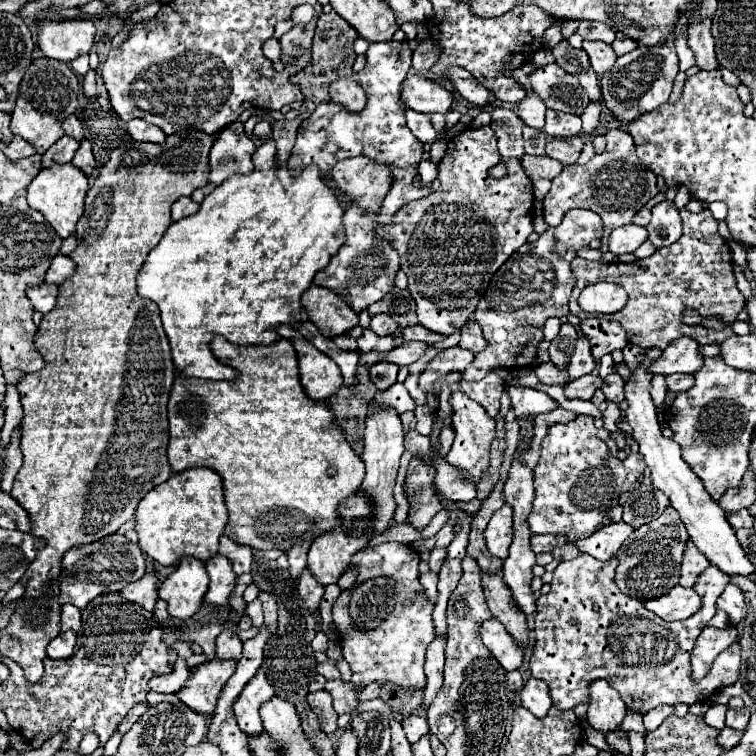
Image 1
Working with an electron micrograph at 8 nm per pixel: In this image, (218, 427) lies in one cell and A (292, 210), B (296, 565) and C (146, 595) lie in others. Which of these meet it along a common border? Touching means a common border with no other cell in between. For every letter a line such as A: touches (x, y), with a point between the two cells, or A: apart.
A: touches (225, 362)
B: touches (295, 544)
C: apart

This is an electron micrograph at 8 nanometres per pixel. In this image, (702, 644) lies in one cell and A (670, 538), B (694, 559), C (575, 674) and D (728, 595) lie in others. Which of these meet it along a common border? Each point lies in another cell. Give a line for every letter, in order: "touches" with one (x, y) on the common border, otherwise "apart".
A: apart
B: apart
C: touches (713, 660)
D: touches (727, 619)

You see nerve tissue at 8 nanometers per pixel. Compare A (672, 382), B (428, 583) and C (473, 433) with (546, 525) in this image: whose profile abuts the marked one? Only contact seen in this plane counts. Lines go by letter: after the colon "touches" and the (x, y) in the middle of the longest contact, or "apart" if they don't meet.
A: apart
B: apart
C: apart

